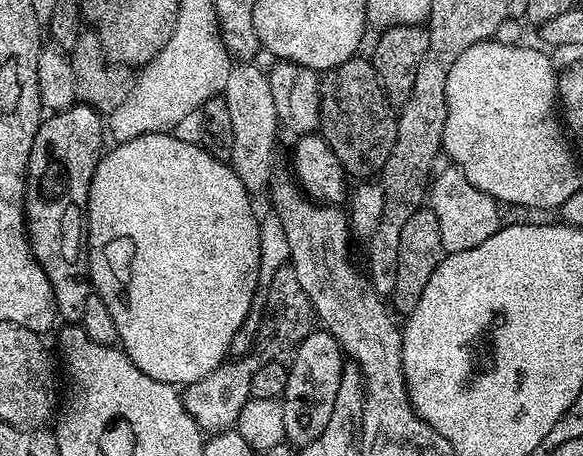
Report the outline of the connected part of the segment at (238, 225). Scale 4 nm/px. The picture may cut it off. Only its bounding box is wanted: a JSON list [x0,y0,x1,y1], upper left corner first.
[86,132,262,388]

